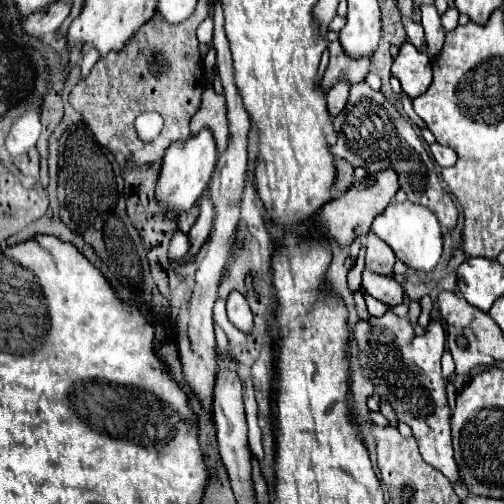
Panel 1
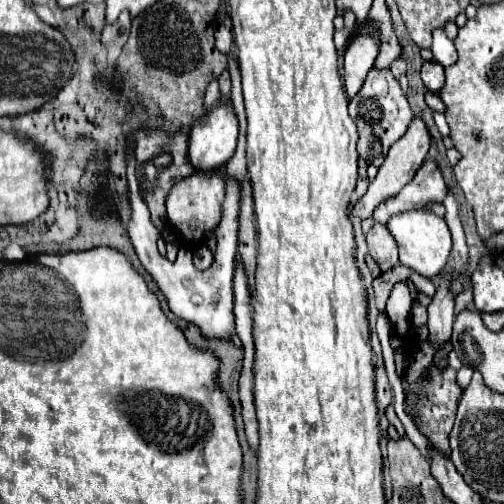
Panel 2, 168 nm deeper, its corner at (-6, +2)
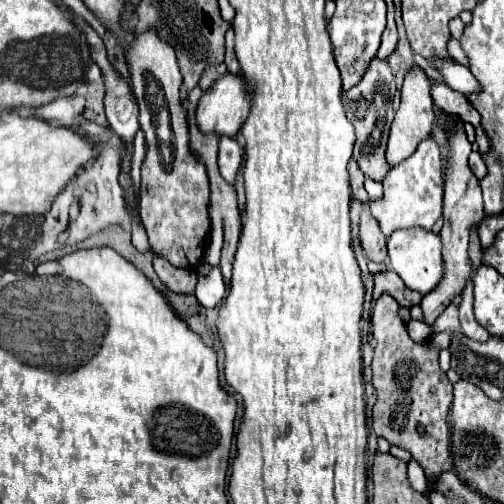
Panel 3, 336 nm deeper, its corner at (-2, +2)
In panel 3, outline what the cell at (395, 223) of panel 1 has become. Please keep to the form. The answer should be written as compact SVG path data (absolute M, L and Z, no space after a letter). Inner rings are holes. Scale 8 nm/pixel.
M422 228L398 230L388 238L388 258L390 268L402 278L402 282L420 294L430 294L444 276L444 260L442 260L442 240L438 234Z

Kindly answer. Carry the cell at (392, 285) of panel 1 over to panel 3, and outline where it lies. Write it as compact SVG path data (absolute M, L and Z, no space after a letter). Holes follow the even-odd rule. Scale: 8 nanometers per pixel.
M382 294L372 306L372 336L374 336L374 358L372 358L372 384L376 388L376 404L372 408L372 430L378 438L386 438L390 444L400 446L412 454L412 458L422 466L426 474L426 482L434 488L440 474L452 470L452 454L450 454L450 426L448 426L448 410L452 404L452 384L446 374L438 366L440 348L430 346L430 342L414 344L408 336L404 322L398 316L398 302L390 294Z

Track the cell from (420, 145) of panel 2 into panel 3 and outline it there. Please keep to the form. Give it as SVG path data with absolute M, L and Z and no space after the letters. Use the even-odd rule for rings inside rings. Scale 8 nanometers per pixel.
M414 62L408 68L406 76L404 76L404 86L400 90L400 108L398 108L396 118L392 122L392 128L390 128L390 140L388 140L386 156L388 156L388 162L392 166L396 166L404 158L408 158L416 150L416 146L418 146L416 142L420 142L420 140L424 140L424 138L430 136L432 122L436 118L434 102L432 102L432 96L430 96L430 88L432 88L432 82L424 74L424 70Z

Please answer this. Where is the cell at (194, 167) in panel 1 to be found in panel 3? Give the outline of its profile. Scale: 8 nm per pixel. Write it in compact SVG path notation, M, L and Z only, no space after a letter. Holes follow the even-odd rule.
M224 74L200 98L196 120L204 134L234 136L250 112L250 90L242 74Z

